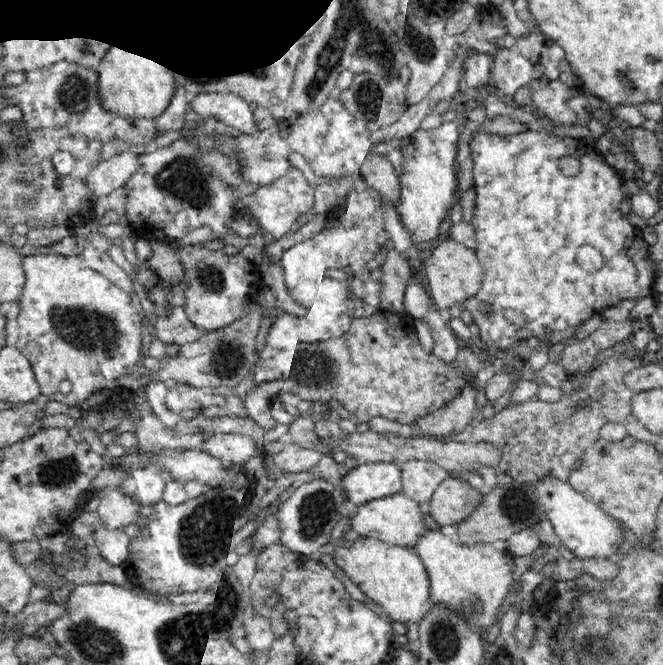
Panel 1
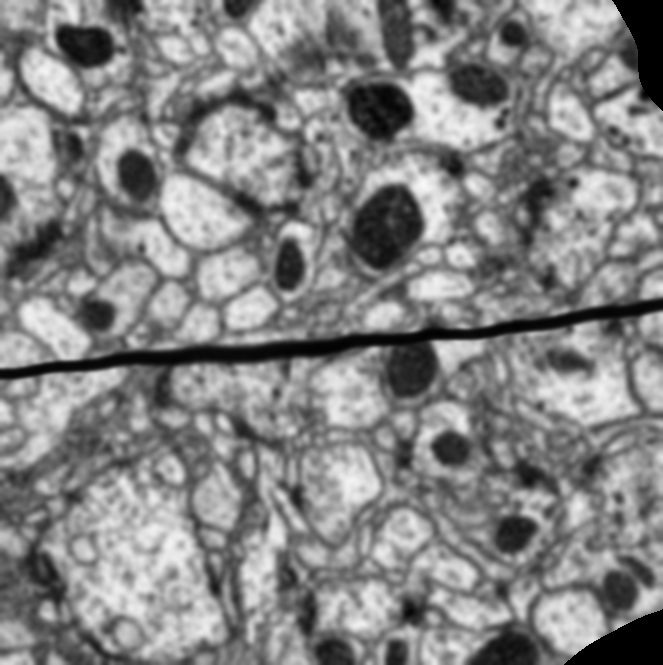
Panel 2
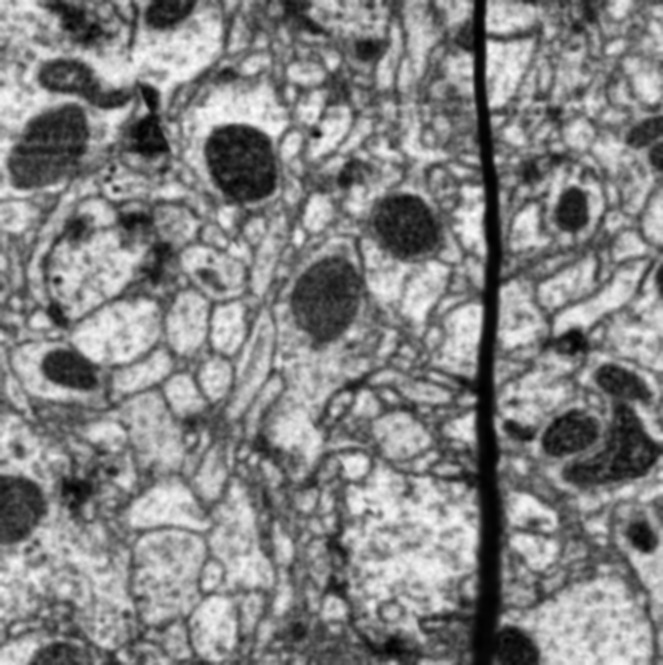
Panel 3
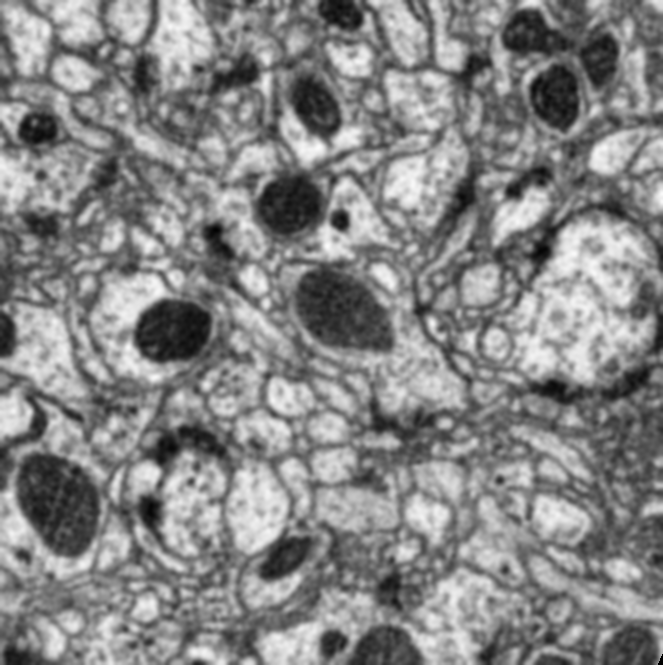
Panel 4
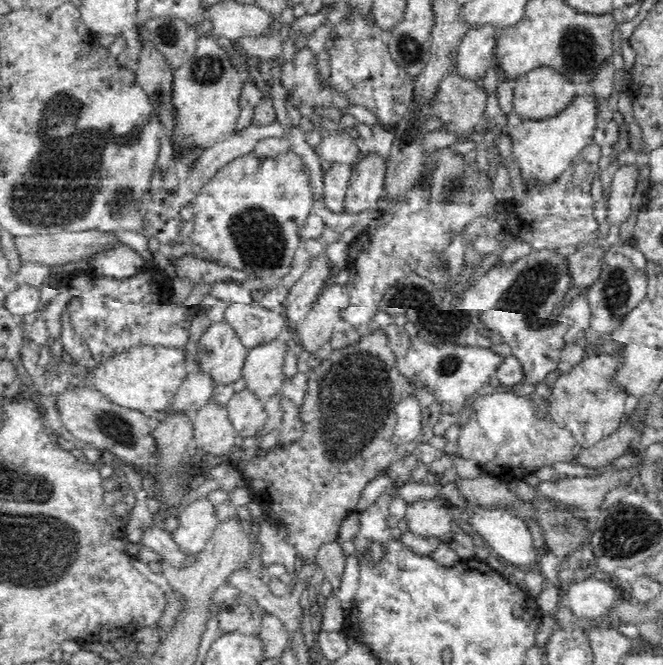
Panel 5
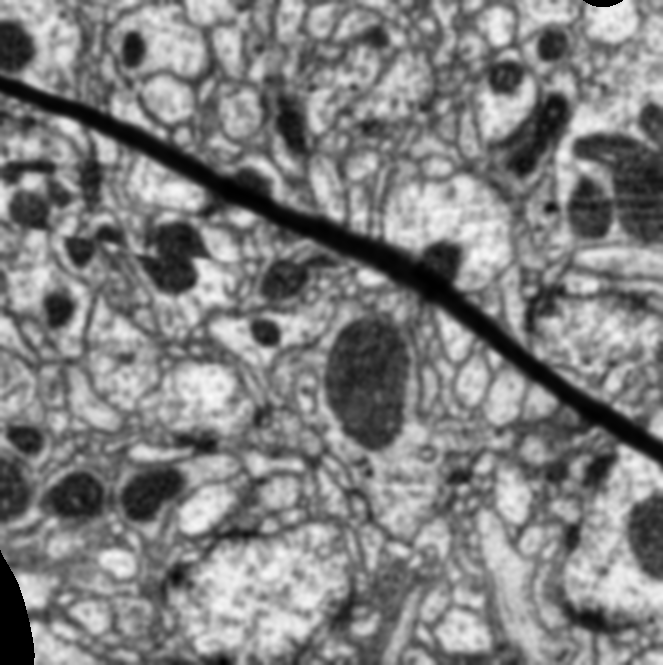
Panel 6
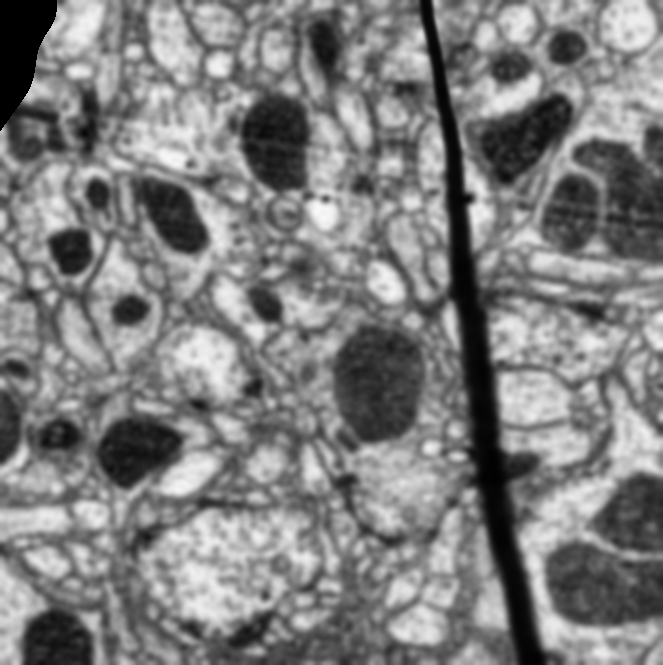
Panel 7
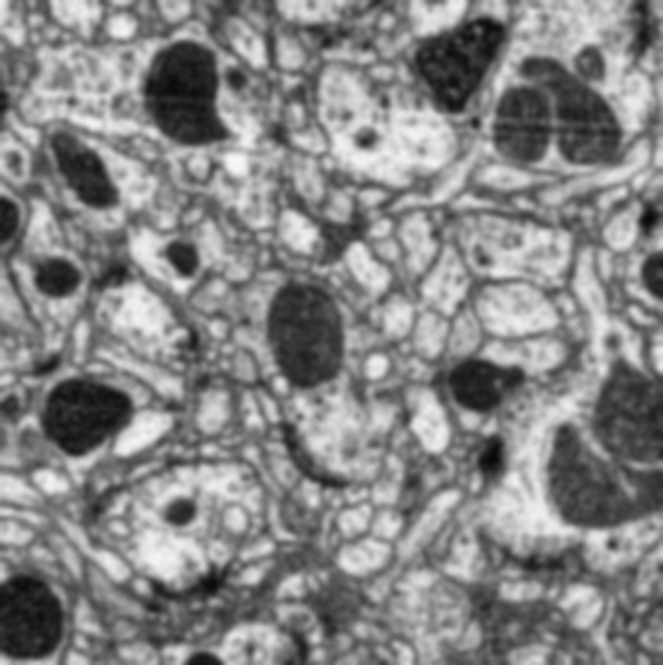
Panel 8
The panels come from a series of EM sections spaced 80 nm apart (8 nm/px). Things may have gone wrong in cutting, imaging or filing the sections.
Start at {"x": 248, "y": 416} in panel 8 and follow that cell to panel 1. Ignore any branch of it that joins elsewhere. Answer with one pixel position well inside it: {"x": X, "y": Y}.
{"x": 529, "y": 220}

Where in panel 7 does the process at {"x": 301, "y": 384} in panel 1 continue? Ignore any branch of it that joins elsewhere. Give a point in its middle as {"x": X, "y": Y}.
{"x": 368, "y": 379}

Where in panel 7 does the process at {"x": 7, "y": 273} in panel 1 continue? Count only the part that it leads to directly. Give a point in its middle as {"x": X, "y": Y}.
{"x": 217, "y": 25}

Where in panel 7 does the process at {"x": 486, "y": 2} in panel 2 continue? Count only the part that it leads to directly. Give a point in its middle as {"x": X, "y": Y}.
{"x": 626, "y": 24}

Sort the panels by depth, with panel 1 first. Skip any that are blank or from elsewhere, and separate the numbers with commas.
1, 2, 3, 4, 5, 6, 7, 8

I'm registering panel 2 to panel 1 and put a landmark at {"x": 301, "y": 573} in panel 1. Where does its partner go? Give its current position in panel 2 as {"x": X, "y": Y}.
{"x": 287, "y": 194}

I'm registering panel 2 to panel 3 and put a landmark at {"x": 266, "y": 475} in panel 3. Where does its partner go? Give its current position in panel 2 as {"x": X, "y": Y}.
{"x": 143, "y": 378}

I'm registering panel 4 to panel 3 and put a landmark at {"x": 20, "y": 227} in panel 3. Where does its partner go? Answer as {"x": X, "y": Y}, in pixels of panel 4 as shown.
{"x": 122, "y": 560}

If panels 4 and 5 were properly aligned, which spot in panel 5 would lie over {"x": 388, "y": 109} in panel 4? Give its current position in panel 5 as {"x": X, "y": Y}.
{"x": 562, "y": 377}

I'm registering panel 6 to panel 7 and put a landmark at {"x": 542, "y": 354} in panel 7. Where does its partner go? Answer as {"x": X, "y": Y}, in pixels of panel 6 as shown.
{"x": 588, "y": 356}

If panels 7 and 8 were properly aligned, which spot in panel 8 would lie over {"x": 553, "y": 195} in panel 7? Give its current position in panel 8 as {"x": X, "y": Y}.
{"x": 501, "y": 111}

